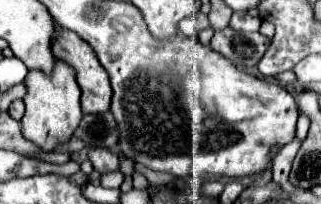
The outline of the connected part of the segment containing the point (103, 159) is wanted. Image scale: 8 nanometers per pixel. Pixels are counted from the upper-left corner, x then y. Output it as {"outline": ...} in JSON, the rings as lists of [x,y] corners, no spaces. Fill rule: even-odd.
{"outline":[[[92,147],[88,151],[88,159],[90,163],[94,165],[94,169],[98,169],[100,173],[106,173],[106,171],[116,171],[118,169],[118,155],[112,153],[110,149],[106,147]]]}

